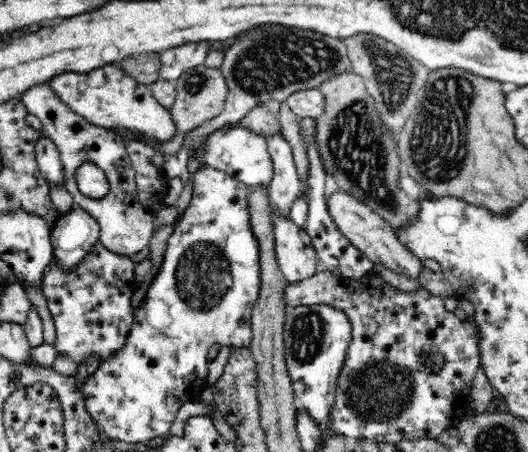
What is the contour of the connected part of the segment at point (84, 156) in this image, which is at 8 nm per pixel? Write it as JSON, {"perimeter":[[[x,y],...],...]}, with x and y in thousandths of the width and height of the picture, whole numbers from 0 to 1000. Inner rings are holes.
{"perimeter":[[[89,184],[70,186],[44,204],[36,219],[44,223],[51,248],[74,261],[83,296],[104,316],[112,336],[119,383],[121,414],[134,427],[142,456],[155,460],[182,487],[188,502],[189,533],[199,549],[225,564],[252,562],[278,549],[290,522],[290,473],[259,438],[258,381],[239,343],[237,305],[222,301],[212,288],[174,277],[155,257],[138,248],[110,212],[95,199]],[[161,358],[174,358],[195,376],[206,400],[206,425],[193,438],[169,438],[148,418],[142,394],[146,372]]]}

